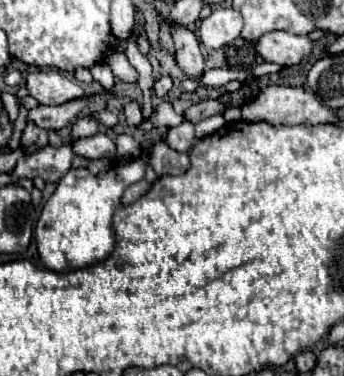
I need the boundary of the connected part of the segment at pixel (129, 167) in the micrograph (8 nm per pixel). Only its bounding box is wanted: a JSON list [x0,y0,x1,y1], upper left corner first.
[35,161,145,273]

